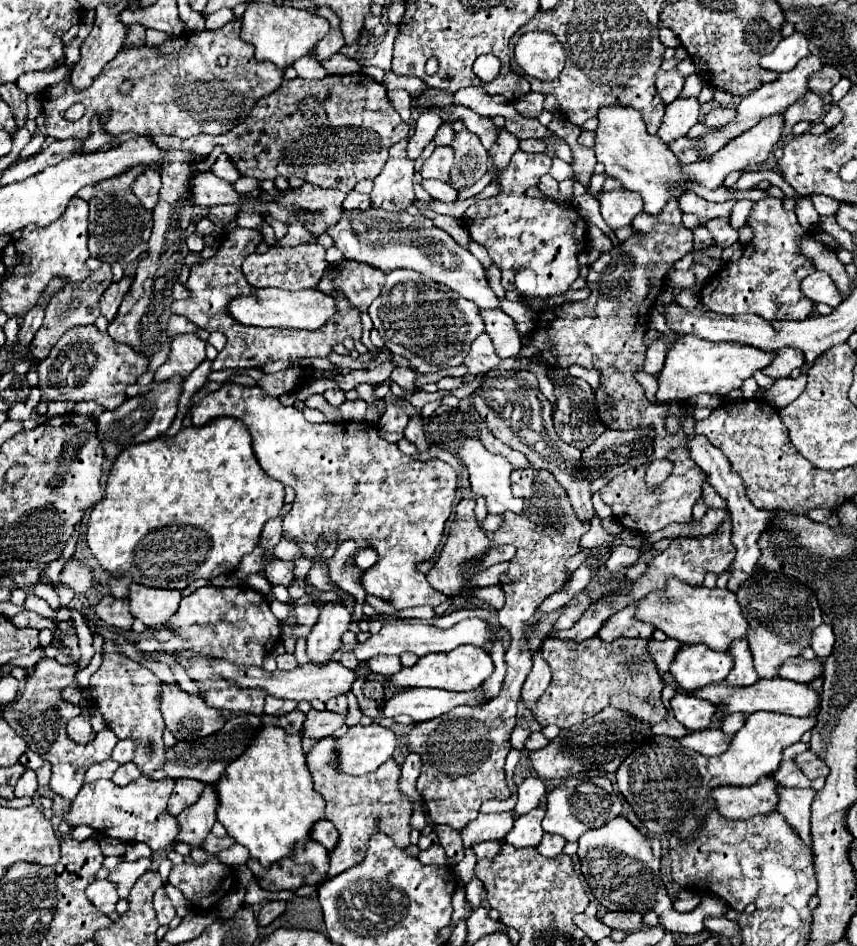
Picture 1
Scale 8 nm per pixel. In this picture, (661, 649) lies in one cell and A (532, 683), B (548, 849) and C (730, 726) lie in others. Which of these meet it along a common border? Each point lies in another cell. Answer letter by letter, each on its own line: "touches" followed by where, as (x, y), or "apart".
A: apart
B: apart
C: apart

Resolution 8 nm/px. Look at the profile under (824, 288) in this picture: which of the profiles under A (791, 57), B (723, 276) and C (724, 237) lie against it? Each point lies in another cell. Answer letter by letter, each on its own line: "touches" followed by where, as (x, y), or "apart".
A: apart
B: touches (804, 294)
C: apart

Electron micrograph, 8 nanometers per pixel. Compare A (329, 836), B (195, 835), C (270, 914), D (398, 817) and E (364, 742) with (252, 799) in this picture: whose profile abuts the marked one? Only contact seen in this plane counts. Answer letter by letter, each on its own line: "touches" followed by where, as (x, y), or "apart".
A: touches (314, 826)
B: touches (218, 801)
C: apart
D: touches (313, 786)
E: apart

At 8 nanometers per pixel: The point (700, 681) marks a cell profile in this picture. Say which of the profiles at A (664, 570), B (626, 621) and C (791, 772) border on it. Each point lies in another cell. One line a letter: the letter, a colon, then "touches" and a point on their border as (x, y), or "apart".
A: apart
B: apart
C: apart

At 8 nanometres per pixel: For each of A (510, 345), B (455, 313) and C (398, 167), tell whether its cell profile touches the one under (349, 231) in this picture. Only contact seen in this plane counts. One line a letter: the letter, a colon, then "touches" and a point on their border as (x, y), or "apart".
A: touches (490, 308)
B: touches (438, 283)
C: touches (387, 211)

